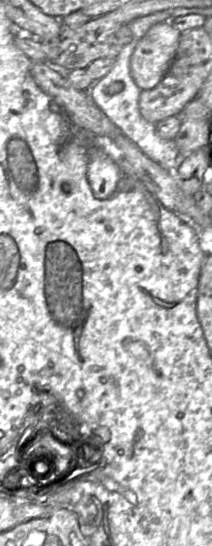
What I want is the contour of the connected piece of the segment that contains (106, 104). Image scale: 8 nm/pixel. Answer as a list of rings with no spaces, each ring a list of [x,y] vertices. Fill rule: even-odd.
[[[133,39],[129,44],[123,45],[118,54],[114,67],[109,73],[91,86],[89,96],[92,101],[108,116],[108,118],[150,159],[160,164],[168,171],[175,171],[183,161],[174,140],[161,138],[156,132],[156,124],[144,119],[139,110],[141,89],[135,84],[130,72],[130,59],[140,39]],[[114,83],[122,83],[123,88],[111,95],[107,89]]]

